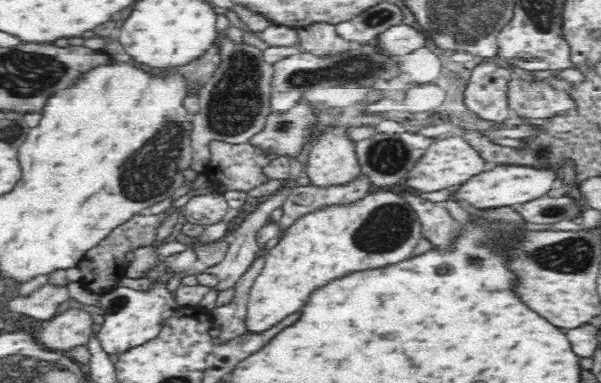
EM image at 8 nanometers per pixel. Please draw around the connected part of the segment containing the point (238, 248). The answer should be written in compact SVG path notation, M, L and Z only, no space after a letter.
M295 185L281 186L271 196L271 199L260 203L251 213L248 213L232 234L234 240L229 243L224 259L215 266L205 269L205 271L214 273L219 278L219 283L216 287L220 291L234 288L239 277L253 263L253 259L255 259L259 249L259 243L256 240L257 232L264 225L267 225L267 221L271 220L271 212L285 203L294 187Z

